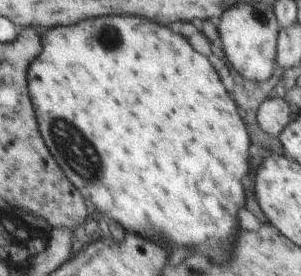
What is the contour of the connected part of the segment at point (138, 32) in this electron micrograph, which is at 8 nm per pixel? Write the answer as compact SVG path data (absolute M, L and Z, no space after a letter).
M103 16L95 20L83 20L83 24L51 28L45 32L45 36L47 44L42 44L43 56L31 61L26 79L30 80L31 96L35 96L35 108L39 108L39 124L43 124L47 148L51 148L51 152L55 152L55 160L67 168L66 175L71 176L75 188L91 200L101 212L99 214L115 219L127 232L137 232L145 238L153 238L171 246L207 246L211 258L223 260L231 234L237 226L237 210L245 204L245 190L241 180L249 168L249 134L211 62L203 54L195 52L185 36L175 34L171 28L141 16Z

